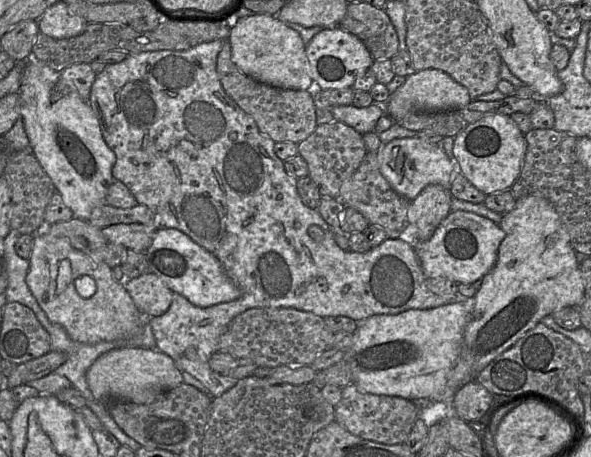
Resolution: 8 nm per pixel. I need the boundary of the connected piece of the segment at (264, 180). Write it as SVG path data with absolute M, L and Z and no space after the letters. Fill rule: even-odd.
M216 39L202 42L186 50L157 50L129 54L123 61L107 65L101 73L96 75L88 99L88 103L99 121L103 139L116 156L115 164L112 167L113 178L125 184L137 203L146 206L153 213L160 227L181 231L196 244L213 254L241 291L241 296L236 300L205 308L197 307L182 295L173 292L171 305L163 315L146 317L146 322L149 323L155 337L156 349L171 357L179 370L191 374L200 381L208 389L208 394L214 398L234 387L238 380L213 371L209 366L209 359L215 352L218 352L220 337L231 321L250 308L294 308L311 312L323 319L332 316L349 317L359 325L359 322L373 315L398 314L410 309L431 309L454 301L470 303L473 298L438 295L431 292L426 286L426 277L413 245L403 239L387 238L379 246L373 247L365 253L344 251L337 245L334 239L335 232L332 231L318 210L307 207L301 201L297 192L297 178L285 171L284 162L274 152L275 142L263 135L255 120L225 92L217 73L217 57L222 49L223 41ZM311 225L318 225L324 231L324 238L321 242L316 242L309 236L308 228Z

